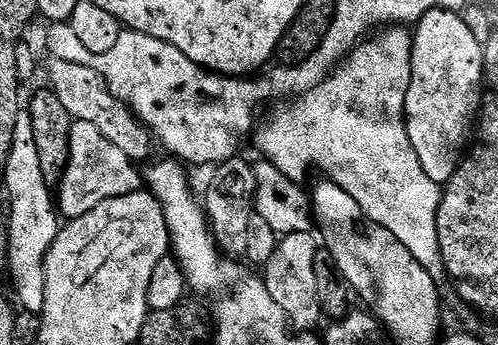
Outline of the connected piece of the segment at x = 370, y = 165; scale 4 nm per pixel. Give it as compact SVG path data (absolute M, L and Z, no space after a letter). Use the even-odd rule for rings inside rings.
M385 27L380 31L374 32L368 39L362 40L360 45L349 52L349 56L326 77L323 83L319 83L311 91L307 91L301 97L290 100L288 103L281 103L276 106L277 109L265 122L258 124L255 129L255 138L257 137L257 149L261 152L260 156L264 160L269 161L275 167L279 167L279 171L283 171L283 175L287 175L287 179L298 183L304 182L304 177L312 171L313 168L322 169L324 176L336 183L339 187L343 187L343 191L347 191L347 195L351 195L351 199L355 199L355 203L359 203L361 210L365 212L365 216L371 218L375 223L379 223L379 227L387 227L387 231L391 231L391 235L395 235L395 239L399 239L399 243L403 243L403 247L407 247L407 251L411 251L411 255L415 255L415 259L419 259L419 263L423 263L423 267L427 267L427 275L431 275L431 279L435 279L439 283L446 280L445 268L443 267L443 259L439 251L439 235L437 234L437 212L439 211L439 203L441 202L442 186L431 183L427 171L423 171L423 163L419 163L419 155L415 155L415 147L411 147L411 139L407 135L407 127L405 126L405 100L407 99L407 87L411 87L411 51L413 50L413 34L405 27Z

